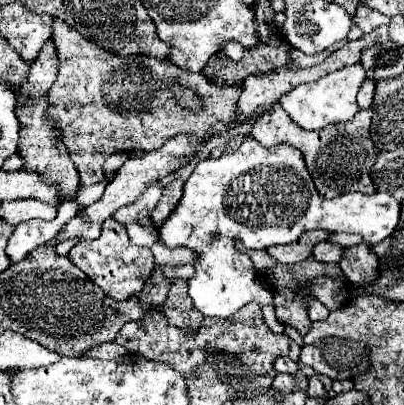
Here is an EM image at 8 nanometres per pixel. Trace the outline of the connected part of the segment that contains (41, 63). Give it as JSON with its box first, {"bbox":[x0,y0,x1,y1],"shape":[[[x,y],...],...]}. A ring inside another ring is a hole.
{"bbox":[22,41,58,99],"shape":[[[48,41],[46,47],[42,47],[42,55],[38,55],[38,59],[30,65],[30,75],[22,85],[22,95],[26,99],[46,95],[56,79],[56,73],[58,73],[58,57],[54,55],[52,41]]]}

